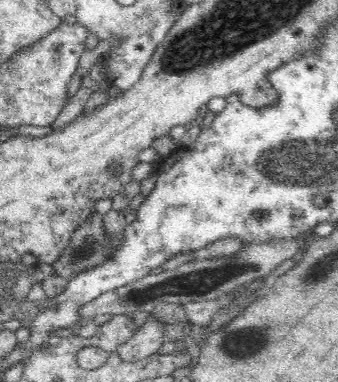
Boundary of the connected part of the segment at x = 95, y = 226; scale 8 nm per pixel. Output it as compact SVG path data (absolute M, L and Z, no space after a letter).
M92 212L90 216L91 220L86 218L79 228L73 231L68 245L51 264L55 275L68 280L68 277L82 273L84 269L96 267L106 259L110 251L110 242L104 228L104 214Z

